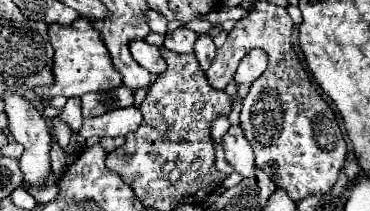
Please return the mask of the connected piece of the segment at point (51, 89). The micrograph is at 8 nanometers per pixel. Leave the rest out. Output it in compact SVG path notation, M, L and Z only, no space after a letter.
M76 18L68 26L60 24L50 24L50 44L54 48L54 64L52 64L52 74L54 74L54 84L50 86L36 86L32 92L38 98L54 98L54 96L82 96L86 92L104 92L112 90L122 84L120 72L112 68L110 54L100 38L100 34L94 30L92 22L88 18Z

